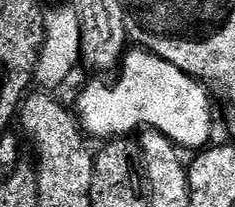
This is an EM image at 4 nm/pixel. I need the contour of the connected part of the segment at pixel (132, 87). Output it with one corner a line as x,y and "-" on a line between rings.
128,49
124,54
121,63
123,75
116,80
115,87
111,87
109,79
103,78
107,76
95,76
80,92
77,117
84,131
92,139
110,140
116,136
130,135
147,125
160,130
184,151
195,152
206,147
212,141
208,87
200,79
192,78
150,50
138,49

